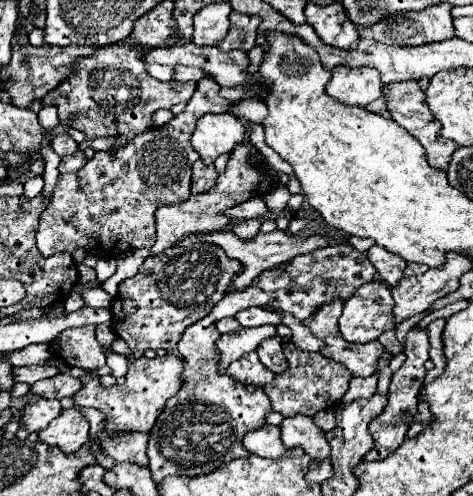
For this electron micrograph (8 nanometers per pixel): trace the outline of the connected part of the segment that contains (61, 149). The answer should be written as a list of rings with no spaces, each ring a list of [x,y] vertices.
[[[58,134],[52,138],[52,148],[58,156],[68,156],[78,150],[78,144],[68,134]]]

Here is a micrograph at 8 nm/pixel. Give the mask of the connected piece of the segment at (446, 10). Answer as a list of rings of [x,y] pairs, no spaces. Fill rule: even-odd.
[[[442,2],[428,6],[420,12],[390,14],[370,26],[376,42],[388,46],[416,46],[428,42],[440,42],[454,36],[454,24],[450,16],[452,4]]]

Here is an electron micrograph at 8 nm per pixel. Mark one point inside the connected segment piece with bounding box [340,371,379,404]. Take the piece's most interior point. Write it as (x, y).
(359, 387)

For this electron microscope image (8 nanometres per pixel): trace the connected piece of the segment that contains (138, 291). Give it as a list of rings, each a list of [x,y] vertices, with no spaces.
[[[172,246],[172,250],[164,250],[164,254],[156,258],[146,258],[140,266],[138,274],[132,278],[126,278],[118,286],[118,294],[112,300],[112,328],[116,336],[120,336],[132,350],[132,360],[138,358],[138,354],[144,354],[144,350],[158,350],[164,348],[168,352],[176,350],[176,344],[180,340],[180,334],[204,318],[228,292],[232,280],[242,270],[240,262],[228,260],[228,256],[220,250],[220,246]]]

